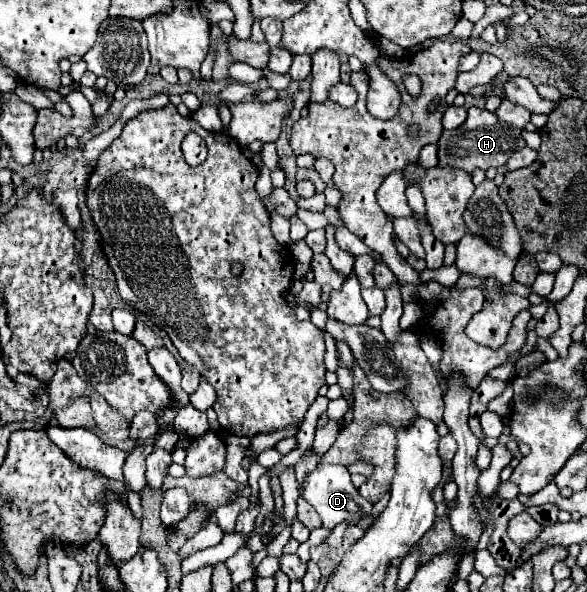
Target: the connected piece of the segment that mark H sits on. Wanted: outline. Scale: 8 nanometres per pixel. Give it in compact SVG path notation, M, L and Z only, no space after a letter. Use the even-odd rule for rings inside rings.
M470 108L468 118L462 124L462 128L456 130L444 130L438 142L438 166L452 166L462 168L472 174L472 170L482 168L500 168L506 164L506 160L520 148L524 148L526 142L522 140L520 128L510 128L510 124L502 124L496 114L484 110L484 108Z

